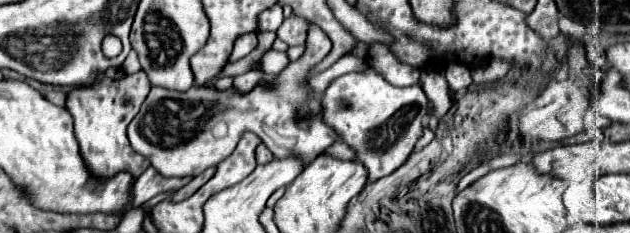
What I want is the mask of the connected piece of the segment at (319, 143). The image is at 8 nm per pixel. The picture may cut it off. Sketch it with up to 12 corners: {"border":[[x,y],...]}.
{"border":[[305,52],[247,94],[153,86],[127,130],[161,176],[197,176],[245,132],[307,166],[339,140]]}

